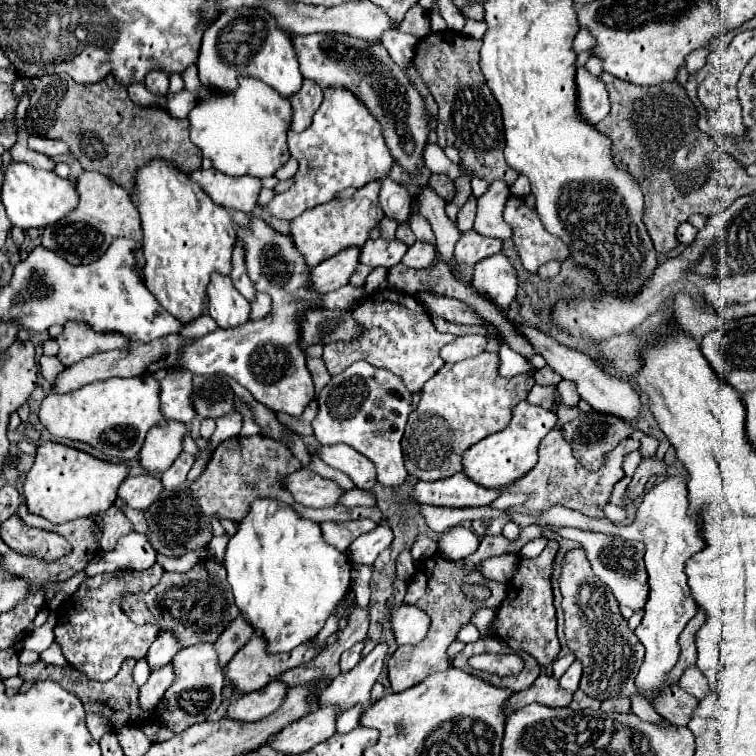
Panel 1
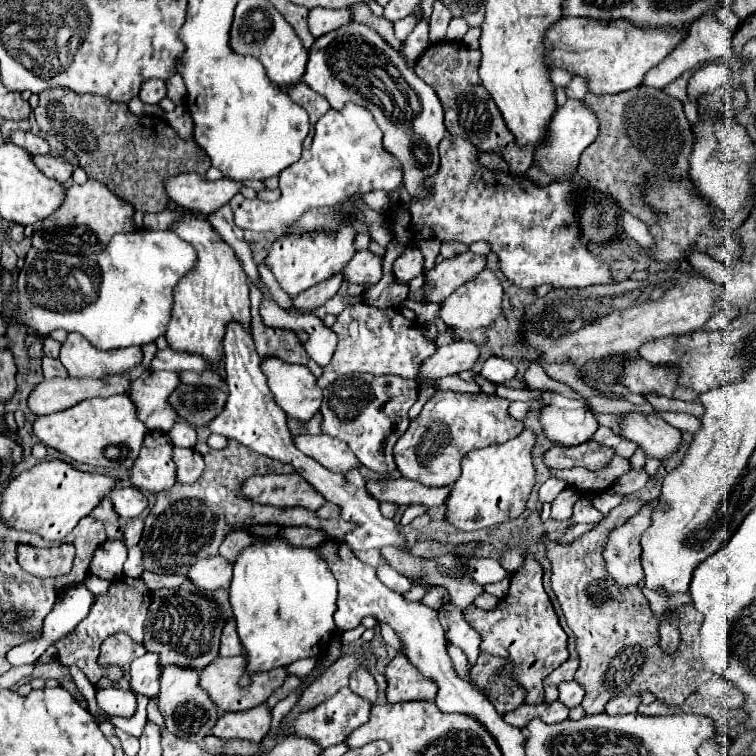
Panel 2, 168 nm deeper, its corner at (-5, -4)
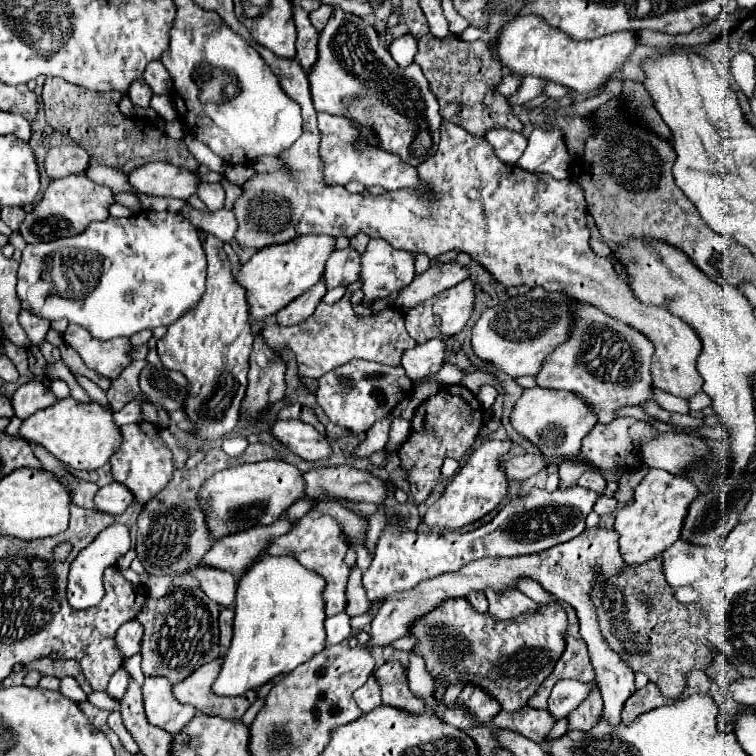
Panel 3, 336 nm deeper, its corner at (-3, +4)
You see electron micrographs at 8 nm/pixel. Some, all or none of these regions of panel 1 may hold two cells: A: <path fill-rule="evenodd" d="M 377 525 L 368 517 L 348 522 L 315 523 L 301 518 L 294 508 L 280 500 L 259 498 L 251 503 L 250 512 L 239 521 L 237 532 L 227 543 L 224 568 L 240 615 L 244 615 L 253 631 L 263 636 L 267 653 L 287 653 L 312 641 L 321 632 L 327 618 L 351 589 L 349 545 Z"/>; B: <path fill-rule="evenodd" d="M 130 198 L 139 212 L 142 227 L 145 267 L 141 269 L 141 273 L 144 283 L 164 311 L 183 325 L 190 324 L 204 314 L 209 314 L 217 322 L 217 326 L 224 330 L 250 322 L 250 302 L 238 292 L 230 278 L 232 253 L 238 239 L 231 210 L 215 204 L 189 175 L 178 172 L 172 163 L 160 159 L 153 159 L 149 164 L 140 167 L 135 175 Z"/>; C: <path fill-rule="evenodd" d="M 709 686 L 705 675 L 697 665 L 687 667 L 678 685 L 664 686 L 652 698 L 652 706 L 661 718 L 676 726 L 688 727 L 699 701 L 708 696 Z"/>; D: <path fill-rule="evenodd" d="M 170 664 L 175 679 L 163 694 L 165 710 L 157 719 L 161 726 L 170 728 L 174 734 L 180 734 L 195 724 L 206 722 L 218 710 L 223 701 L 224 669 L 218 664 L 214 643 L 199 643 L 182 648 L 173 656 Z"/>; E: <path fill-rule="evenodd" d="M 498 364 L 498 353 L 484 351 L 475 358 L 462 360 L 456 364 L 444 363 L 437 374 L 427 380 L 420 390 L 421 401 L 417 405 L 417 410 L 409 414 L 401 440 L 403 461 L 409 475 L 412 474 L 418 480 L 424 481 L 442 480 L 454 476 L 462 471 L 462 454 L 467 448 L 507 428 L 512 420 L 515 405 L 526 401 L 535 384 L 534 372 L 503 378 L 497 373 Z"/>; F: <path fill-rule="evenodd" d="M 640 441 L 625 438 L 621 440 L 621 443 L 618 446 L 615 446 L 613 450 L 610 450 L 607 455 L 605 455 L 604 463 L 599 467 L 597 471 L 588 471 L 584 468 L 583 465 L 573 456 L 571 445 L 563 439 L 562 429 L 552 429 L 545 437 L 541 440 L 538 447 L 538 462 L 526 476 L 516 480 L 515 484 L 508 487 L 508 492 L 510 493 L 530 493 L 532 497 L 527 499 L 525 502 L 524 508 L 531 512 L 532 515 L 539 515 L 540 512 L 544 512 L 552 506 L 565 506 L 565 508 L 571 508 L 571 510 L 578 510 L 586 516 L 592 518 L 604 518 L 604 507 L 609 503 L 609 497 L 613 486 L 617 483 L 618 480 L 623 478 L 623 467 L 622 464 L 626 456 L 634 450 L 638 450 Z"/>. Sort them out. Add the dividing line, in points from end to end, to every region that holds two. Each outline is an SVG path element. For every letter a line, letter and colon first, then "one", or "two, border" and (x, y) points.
A: two, border (319, 523), (322, 538), (327, 543), (346, 552)
B: two, border (229, 277), (215, 273), (210, 278), (206, 288), (206, 313)
C: two, border (677, 685), (689, 693), (700, 700)
D: one
E: one
F: one

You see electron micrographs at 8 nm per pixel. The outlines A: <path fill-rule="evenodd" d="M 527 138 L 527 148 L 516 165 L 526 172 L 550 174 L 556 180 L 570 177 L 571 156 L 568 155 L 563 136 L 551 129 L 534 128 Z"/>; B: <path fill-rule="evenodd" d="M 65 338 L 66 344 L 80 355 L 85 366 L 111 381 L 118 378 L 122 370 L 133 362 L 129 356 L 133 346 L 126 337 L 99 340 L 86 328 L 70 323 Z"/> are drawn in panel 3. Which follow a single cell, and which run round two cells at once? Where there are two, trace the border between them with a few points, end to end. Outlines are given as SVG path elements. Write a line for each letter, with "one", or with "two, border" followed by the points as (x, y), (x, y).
A: one
B: one

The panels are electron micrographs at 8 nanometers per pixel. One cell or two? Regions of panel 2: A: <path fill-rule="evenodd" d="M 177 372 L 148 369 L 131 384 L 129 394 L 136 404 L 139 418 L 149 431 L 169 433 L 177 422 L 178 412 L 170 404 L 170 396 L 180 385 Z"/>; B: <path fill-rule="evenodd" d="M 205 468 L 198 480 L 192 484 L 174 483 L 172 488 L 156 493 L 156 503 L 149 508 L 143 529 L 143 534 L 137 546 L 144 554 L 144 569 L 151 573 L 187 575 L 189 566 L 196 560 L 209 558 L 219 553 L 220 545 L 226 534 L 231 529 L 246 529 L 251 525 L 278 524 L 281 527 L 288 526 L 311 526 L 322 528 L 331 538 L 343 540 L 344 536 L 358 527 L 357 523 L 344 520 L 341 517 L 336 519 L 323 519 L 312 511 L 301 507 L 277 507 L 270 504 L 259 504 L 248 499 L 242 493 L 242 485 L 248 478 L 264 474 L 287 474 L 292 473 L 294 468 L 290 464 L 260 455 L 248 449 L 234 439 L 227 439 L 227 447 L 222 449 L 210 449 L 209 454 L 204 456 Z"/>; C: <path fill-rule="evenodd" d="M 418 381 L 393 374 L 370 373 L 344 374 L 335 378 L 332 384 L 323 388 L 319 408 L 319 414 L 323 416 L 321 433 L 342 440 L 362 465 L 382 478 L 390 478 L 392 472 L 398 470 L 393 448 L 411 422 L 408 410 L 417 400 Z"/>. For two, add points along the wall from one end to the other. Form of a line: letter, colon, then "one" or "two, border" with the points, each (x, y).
A: one
B: one
C: one

